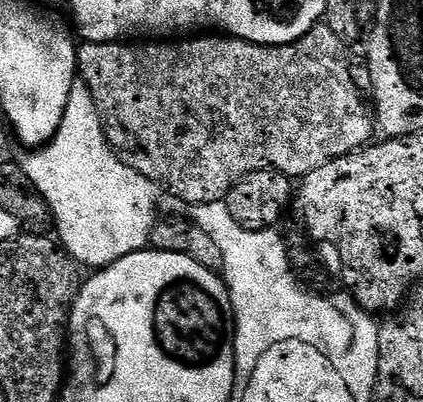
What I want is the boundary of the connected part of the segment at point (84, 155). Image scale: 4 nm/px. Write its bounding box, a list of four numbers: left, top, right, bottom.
[20,78,164,270]

